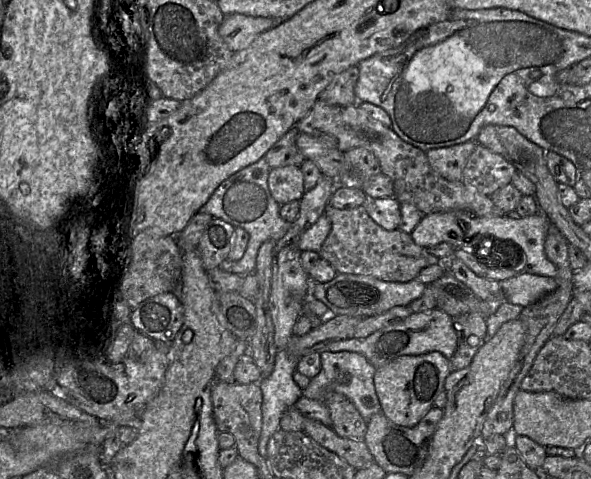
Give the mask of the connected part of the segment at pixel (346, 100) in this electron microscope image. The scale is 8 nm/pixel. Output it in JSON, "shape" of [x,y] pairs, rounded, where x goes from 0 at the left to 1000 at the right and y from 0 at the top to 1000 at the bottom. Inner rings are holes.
{"shape":[[[604,136],[569,157],[558,175],[541,194],[538,209],[572,221],[589,221],[606,215],[599,196],[606,159],[607,144]]]}

